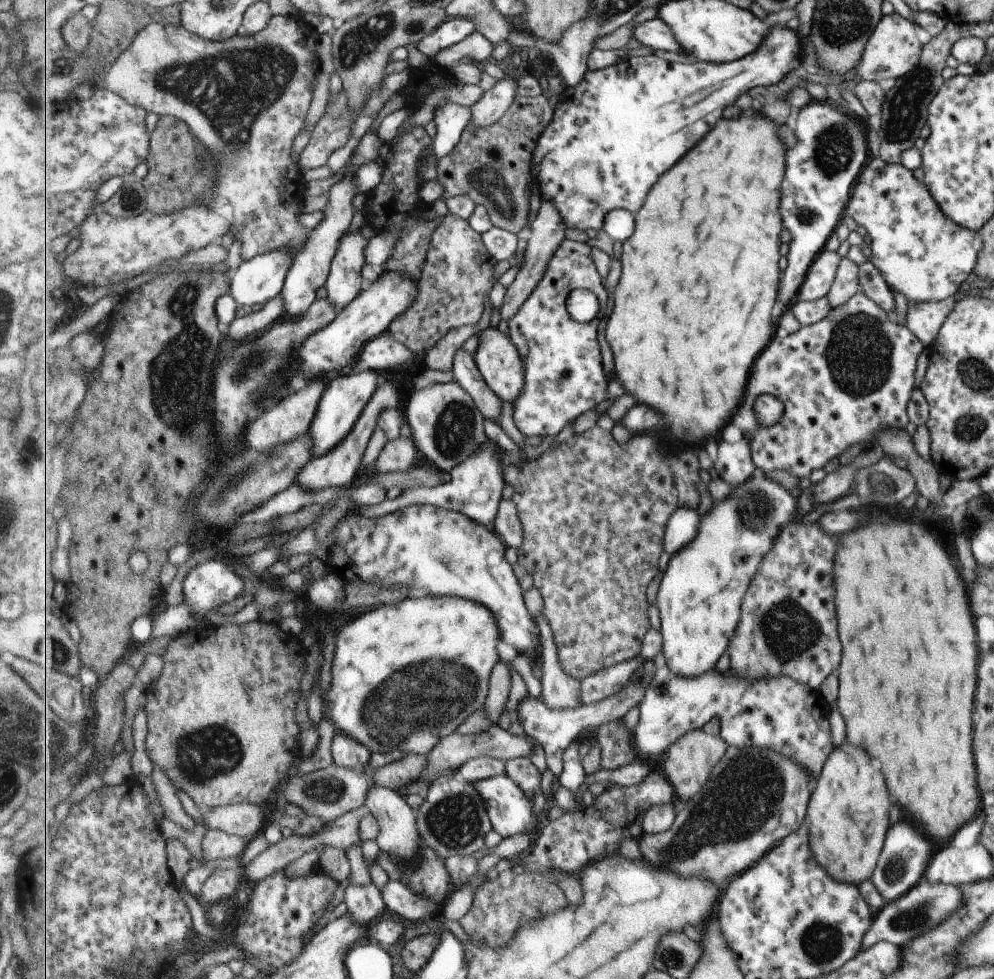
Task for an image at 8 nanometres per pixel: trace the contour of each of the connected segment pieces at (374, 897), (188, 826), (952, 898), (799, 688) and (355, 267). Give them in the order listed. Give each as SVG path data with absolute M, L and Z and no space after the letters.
M352 882L345 888L343 893L347 914L360 925L370 924L380 917L386 910L386 904L382 890L373 882Z
M151 762L151 764L150 777L153 780L155 790L157 790L157 800L159 800L161 808L163 808L163 818L182 830L191 832L196 824L181 807L176 794L178 788L171 784L169 778L154 762Z
M921 878L918 883L910 888L903 896L896 898L882 906L875 915L865 936L859 945L858 953L871 948L876 942L885 941L900 947L909 942L910 938L929 929L934 929L952 910L960 903L960 890L958 885L944 885L943 883L930 883Z
M663 652L652 659L656 662L657 670L652 685L638 707L639 722L633 731L634 746L641 759L648 761L655 756L666 754L670 746L673 746L682 736L703 728L707 722L711 722L713 718L717 717L720 723L720 736L729 747L741 750L747 749L749 746L757 746L757 748L777 751L794 759L813 779L822 772L823 763L831 752L831 734L829 734L829 722L827 722L829 708L815 688L787 675L749 680L736 675L731 671L731 666L723 673L711 669L701 676L686 677L677 674L668 665Z
M361 227L348 232L341 239L325 286L327 298L334 305L345 308L366 285L363 268L365 264L372 263L366 255L370 240L363 236Z

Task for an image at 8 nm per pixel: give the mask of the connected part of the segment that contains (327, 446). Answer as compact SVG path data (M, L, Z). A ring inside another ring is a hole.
M354 371L349 376L334 375L329 378L329 384L320 400L316 417L314 418L313 430L310 433L314 438L314 458L331 452L341 441L344 441L354 429L362 412L366 409L369 401L375 396L378 386L381 384L381 372Z

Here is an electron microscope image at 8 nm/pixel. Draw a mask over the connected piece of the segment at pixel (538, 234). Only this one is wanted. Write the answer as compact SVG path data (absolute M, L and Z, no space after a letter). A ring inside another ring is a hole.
M541 201L538 214L530 224L530 237L528 238L527 247L524 253L524 265L521 267L515 282L510 284L509 288L507 288L500 307L501 319L508 321L510 318L513 318L517 312L519 312L521 306L523 306L523 304L529 300L533 292L535 292L541 280L544 279L544 274L548 269L550 260L557 250L560 249L565 238L567 238L567 234L565 234L566 228L567 226L559 209L552 202Z

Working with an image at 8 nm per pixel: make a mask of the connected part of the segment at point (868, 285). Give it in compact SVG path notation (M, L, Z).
M869 261L858 265L858 286L879 308L891 316L895 302L893 294L879 271Z

